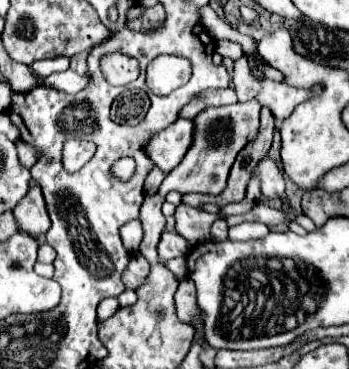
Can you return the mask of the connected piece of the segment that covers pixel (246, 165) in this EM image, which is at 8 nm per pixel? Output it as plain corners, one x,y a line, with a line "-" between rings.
261,107
259,135
255,141
251,141
245,149
241,149
241,153
237,155
231,173
229,173
229,181
223,193
219,193
217,197
213,195
197,195
197,193
185,193
183,195
183,203
189,207
199,207
203,203
217,203
219,207
225,207
229,203
241,201
245,197
245,187
251,179
253,169
257,167
257,163
267,155
271,141
273,141
275,131
275,119
269,107

